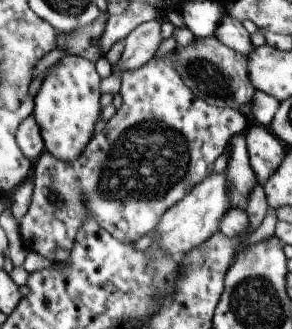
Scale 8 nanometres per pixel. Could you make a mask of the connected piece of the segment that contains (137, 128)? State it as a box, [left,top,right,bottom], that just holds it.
[18,52,249,264]

